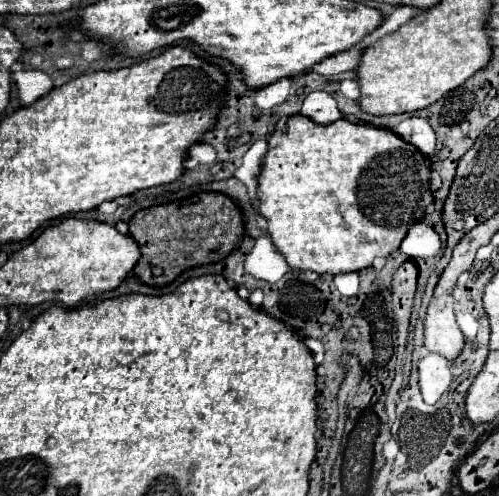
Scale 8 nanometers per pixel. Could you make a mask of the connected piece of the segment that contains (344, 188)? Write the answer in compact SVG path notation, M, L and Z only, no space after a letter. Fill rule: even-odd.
M295 114L287 118L285 130L275 128L271 132L267 144L269 150L257 176L259 214L267 220L267 234L289 268L317 274L371 268L377 256L387 258L399 248L407 228L419 222L425 216L425 208L433 204L433 194L427 188L431 174L431 168L425 164L427 156L383 128L355 126L343 118L321 126Z

